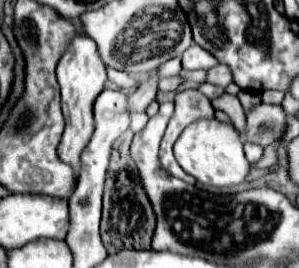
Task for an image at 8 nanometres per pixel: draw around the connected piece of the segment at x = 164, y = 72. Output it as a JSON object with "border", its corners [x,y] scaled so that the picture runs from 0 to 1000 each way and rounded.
{"border":[[[575,216],[575,224],[562,224],[562,231],[548,231],[548,239],[535,246],[528,284],[555,291],[555,284],[582,284],[582,276],[595,276],[595,269],[602,269],[602,224],[595,224],[595,216]]]}

